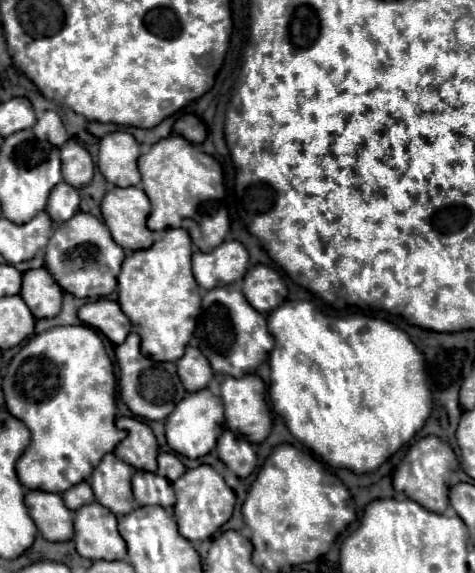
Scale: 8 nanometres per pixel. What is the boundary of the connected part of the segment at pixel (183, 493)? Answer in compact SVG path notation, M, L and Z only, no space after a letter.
M201 464L193 470L187 470L179 480L173 482L177 504L175 504L175 520L181 536L191 542L211 538L233 514L235 508L235 492L225 484L223 476L207 464Z

